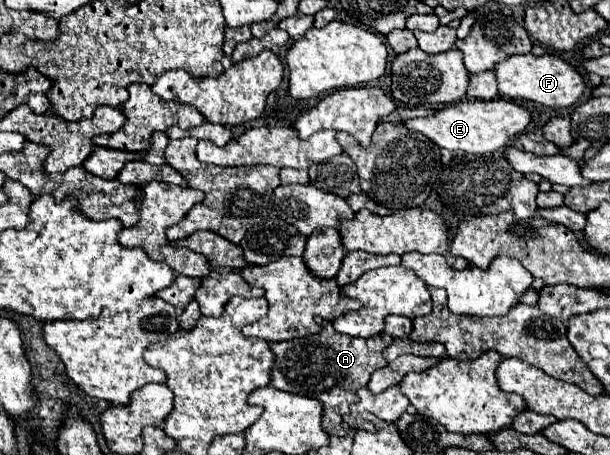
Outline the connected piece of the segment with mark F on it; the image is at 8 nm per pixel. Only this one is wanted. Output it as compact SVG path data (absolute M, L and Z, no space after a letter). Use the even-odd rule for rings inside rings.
M523 54L523 56L511 56L505 58L495 66L495 74L499 78L499 94L511 100L531 100L537 104L543 104L547 108L565 108L581 100L581 96L587 90L585 76L565 62L563 58L555 54L543 54L543 56L533 56L533 54Z

